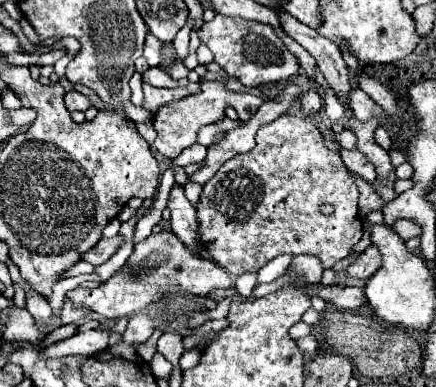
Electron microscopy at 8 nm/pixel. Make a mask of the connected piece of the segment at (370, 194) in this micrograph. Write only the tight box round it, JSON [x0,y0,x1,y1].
[351,172,387,217]

